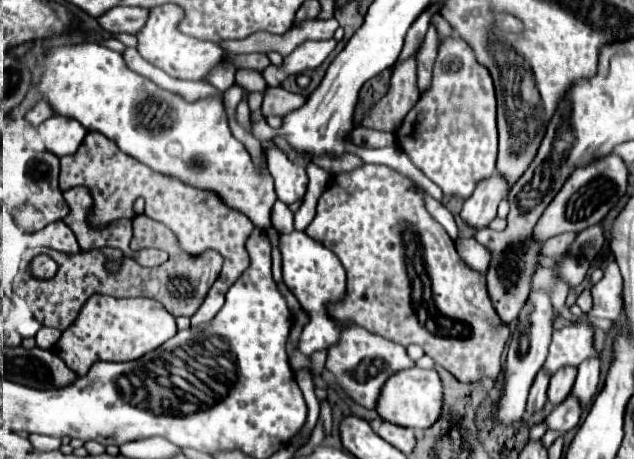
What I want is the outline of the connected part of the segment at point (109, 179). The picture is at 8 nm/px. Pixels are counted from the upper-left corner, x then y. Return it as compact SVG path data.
M90 131L84 137L78 153L74 153L70 157L62 157L60 165L62 165L62 171L60 171L60 189L62 191L72 189L76 185L84 185L90 189L90 193L94 197L94 209L92 209L90 221L94 225L102 227L114 219L133 219L136 215L133 210L134 199L144 197L146 215L152 217L154 221L162 221L166 227L170 227L178 239L178 247L184 253L196 257L208 249L218 251L224 257L224 269L222 269L220 277L216 279L216 283L210 287L200 309L192 315L192 327L214 319L214 315L224 305L226 291L250 265L250 257L248 257L248 251L244 245L254 229L252 221L244 213L228 207L214 191L196 189L196 187L180 181L178 177L162 175L162 173L146 167L138 159L120 151L114 141L110 141L108 137L104 137L102 133L96 133L96 131Z

